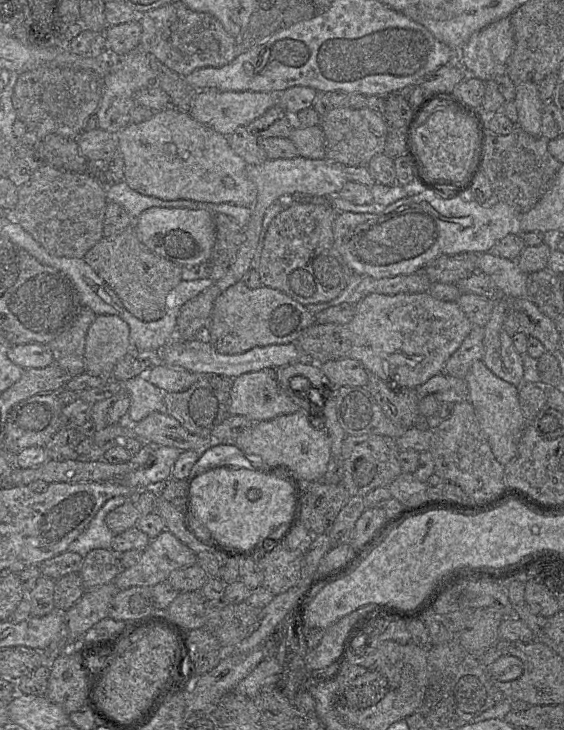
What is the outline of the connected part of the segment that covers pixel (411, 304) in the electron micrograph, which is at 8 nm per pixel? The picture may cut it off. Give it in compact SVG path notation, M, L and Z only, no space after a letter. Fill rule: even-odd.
M427 292L368 294L356 304L356 313L347 325L352 344L349 357L359 361L370 374L375 374L394 388L417 388L444 372L446 362L473 327L456 302L438 300Z

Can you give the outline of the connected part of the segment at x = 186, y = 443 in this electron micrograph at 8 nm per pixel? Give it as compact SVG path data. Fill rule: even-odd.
M152 412L132 424L130 435L140 439L143 444L174 447L182 451L198 449L209 440L209 436L191 434L175 418L161 412Z

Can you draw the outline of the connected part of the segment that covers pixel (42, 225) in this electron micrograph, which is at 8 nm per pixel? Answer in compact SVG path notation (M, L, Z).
M43 164L34 170L26 183L18 187L17 204L7 213L49 254L65 258L83 258L103 238L106 206L106 188L94 177L86 173L69 172Z

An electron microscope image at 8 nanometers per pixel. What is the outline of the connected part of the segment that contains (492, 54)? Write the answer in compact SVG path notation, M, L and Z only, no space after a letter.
M509 17L476 31L462 46L459 62L467 75L482 81L506 73L507 60L514 48L514 32Z

